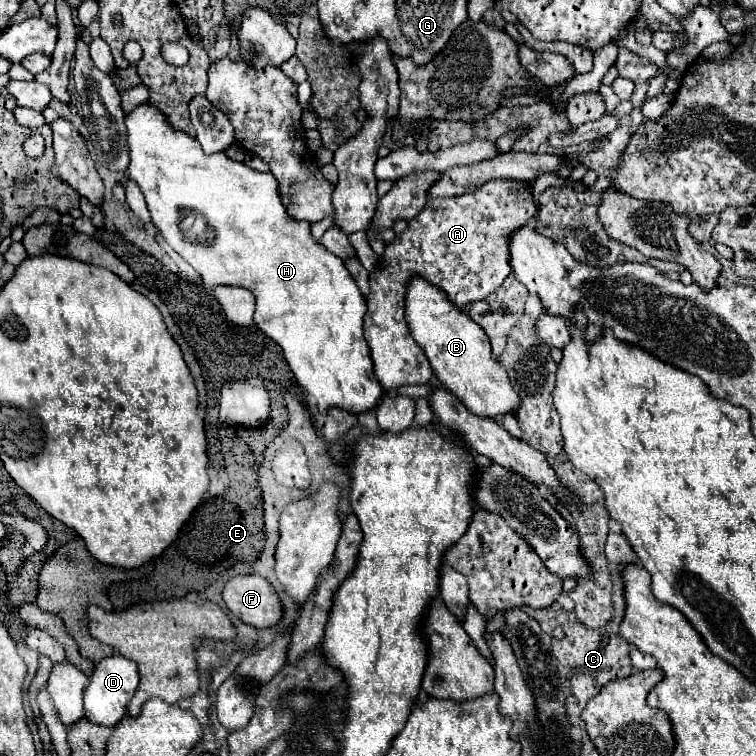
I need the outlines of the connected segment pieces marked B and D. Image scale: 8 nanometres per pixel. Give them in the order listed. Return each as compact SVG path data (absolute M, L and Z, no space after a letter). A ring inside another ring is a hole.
M412 277L412 281L408 283L406 321L412 339L428 357L438 381L450 393L454 393L472 413L500 419L500 415L512 413L518 407L520 399L514 393L506 371L496 359L492 359L490 341L484 329L480 329L480 325L464 315L460 307L452 305L442 289L436 289L436 285L428 285L424 277Z
M112 655L112 657L102 659L94 667L94 671L90 675L90 683L84 689L84 713L86 713L86 719L96 723L96 725L106 725L106 727L116 725L126 715L126 705L132 699L132 695L134 695L134 691L138 687L138 681L140 681L138 679L138 669L130 659L120 657L120 655Z

